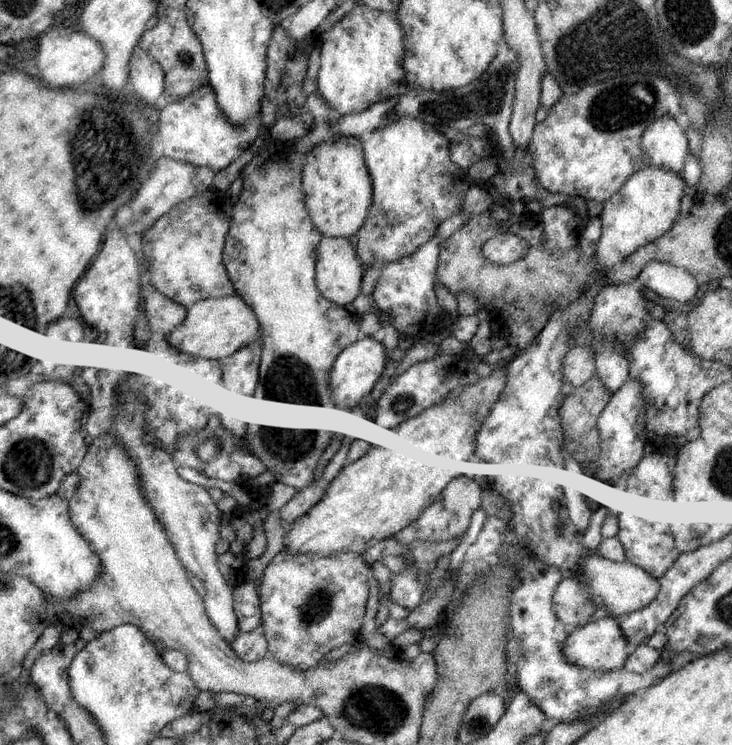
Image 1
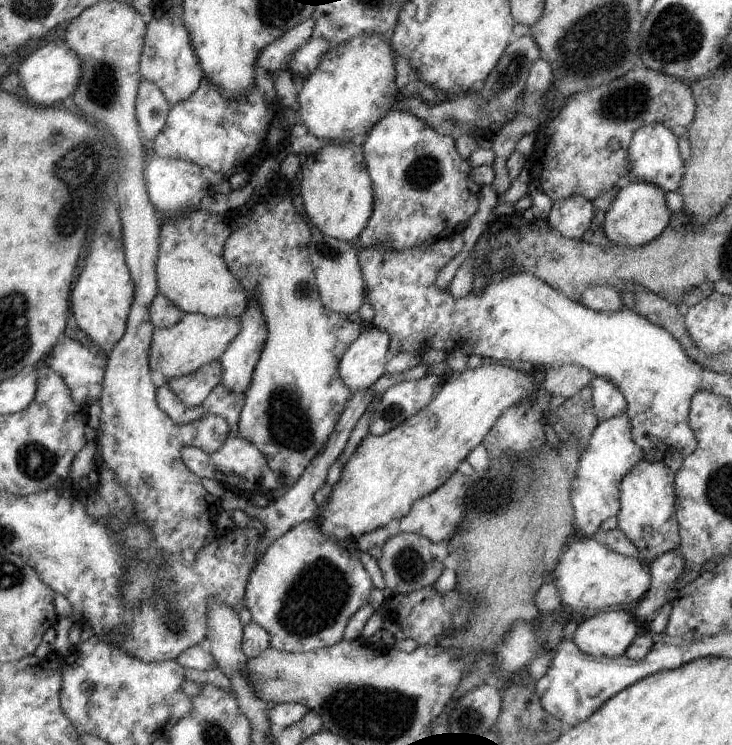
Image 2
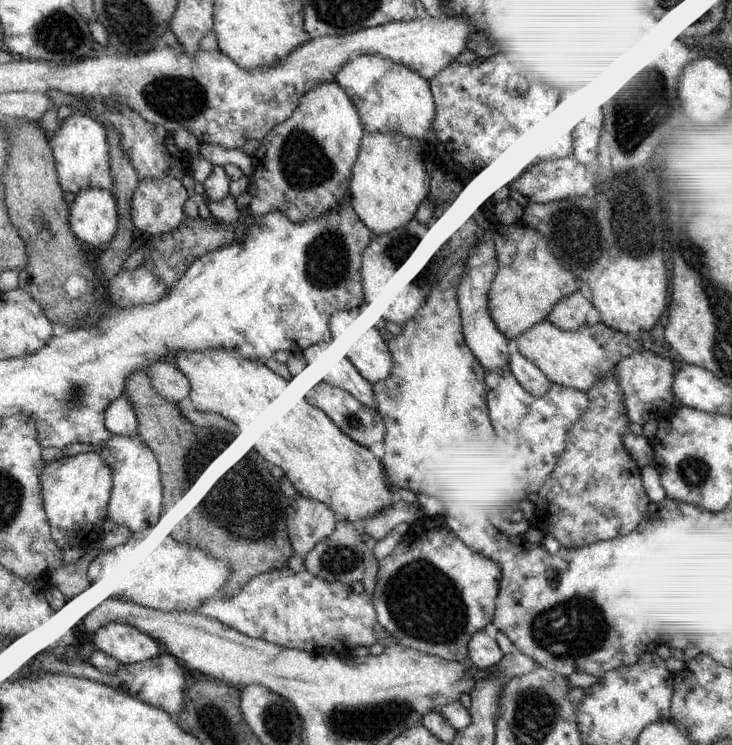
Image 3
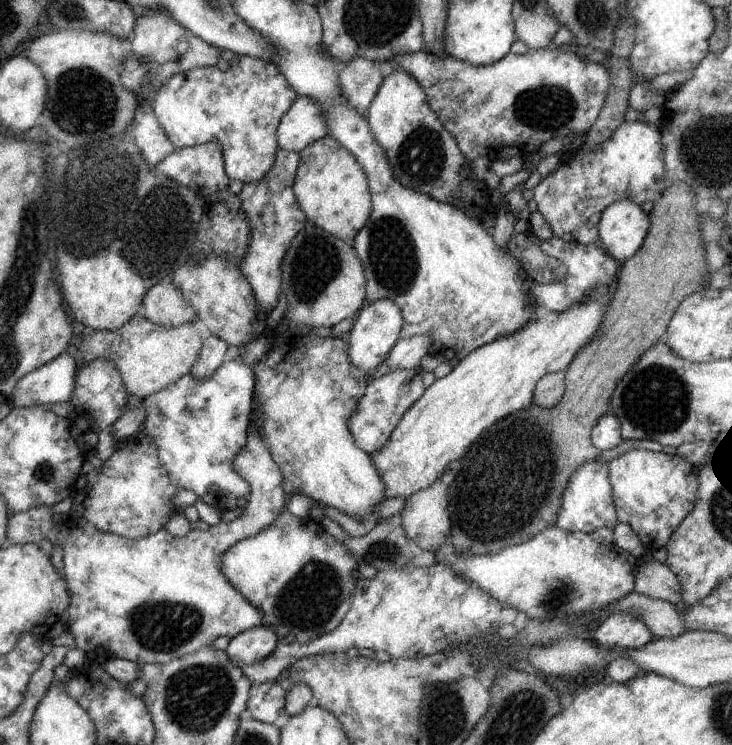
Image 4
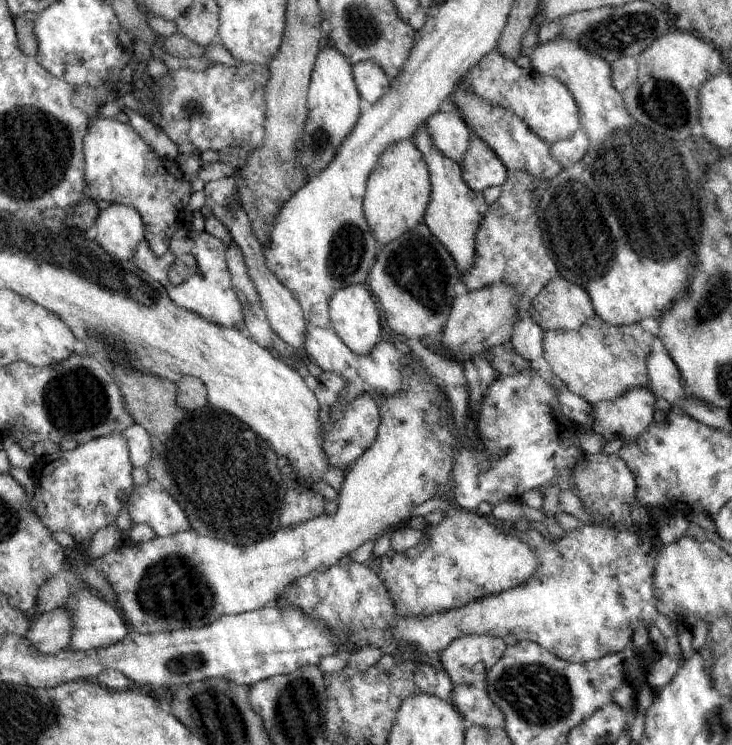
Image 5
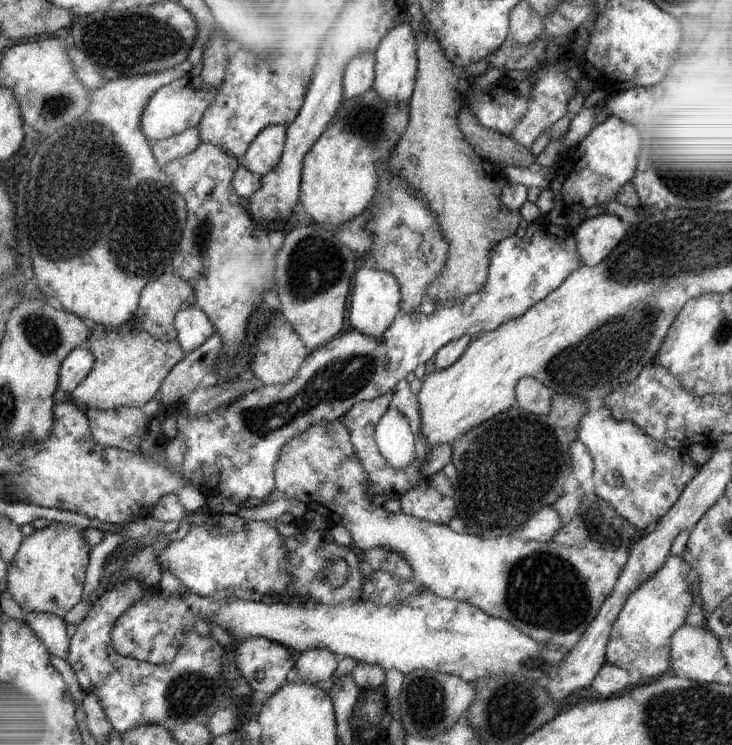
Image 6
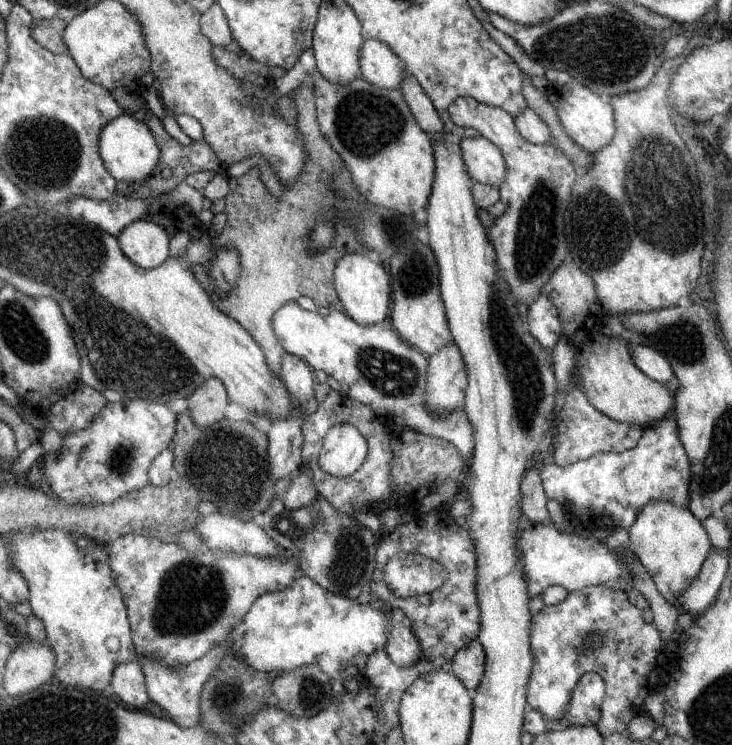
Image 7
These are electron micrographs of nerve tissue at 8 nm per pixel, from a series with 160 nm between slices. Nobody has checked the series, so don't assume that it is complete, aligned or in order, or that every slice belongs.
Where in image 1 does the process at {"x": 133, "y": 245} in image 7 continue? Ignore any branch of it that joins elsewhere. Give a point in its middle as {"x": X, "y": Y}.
{"x": 646, "y": 208}

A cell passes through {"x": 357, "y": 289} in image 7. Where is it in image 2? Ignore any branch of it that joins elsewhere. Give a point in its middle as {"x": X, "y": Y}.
{"x": 364, "y": 364}

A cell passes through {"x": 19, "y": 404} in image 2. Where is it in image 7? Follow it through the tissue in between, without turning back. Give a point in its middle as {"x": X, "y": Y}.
{"x": 649, "y": 362}

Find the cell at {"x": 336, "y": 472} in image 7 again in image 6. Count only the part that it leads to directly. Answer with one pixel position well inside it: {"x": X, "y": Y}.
{"x": 394, "y": 438}

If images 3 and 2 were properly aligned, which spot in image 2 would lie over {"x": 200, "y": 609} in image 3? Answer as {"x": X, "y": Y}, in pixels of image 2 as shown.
{"x": 535, "y": 604}

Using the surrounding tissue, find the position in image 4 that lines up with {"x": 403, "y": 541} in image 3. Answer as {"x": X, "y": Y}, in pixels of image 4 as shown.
{"x": 333, "y": 535}

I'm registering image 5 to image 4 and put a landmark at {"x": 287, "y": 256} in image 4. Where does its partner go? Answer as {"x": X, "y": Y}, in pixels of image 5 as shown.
{"x": 444, "y": 256}

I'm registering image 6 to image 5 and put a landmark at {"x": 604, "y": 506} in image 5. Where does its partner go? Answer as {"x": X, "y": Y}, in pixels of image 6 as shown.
{"x": 127, "y": 506}

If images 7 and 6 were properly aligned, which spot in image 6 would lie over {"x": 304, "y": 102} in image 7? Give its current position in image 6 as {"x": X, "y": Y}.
{"x": 427, "y": 102}

